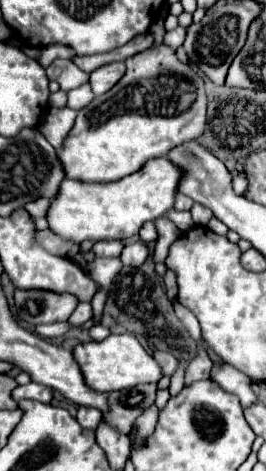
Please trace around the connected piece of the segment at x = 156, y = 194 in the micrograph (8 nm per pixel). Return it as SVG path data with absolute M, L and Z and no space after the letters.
M166 156L150 158L142 170L116 180L116 182L74 182L66 178L60 186L58 196L54 198L48 210L50 228L64 240L72 240L76 244L84 240L126 240L142 228L144 222L154 222L162 214L174 208L178 182L182 174L178 166L174 166Z

